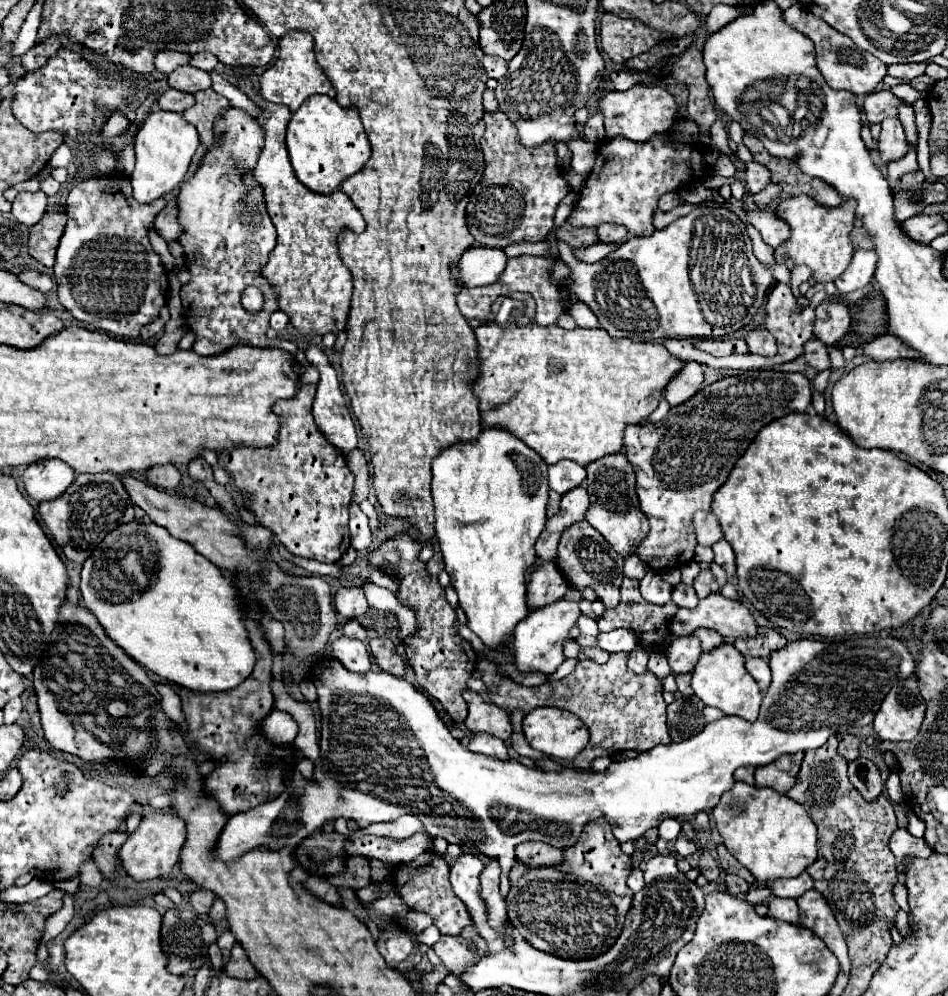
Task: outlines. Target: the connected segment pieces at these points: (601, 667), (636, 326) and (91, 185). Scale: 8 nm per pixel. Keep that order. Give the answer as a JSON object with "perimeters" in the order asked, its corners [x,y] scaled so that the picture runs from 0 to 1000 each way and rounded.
{"perimeters":[[[[649,655],[642,657],[642,663],[638,667],[630,667],[626,663],[611,663],[600,679],[592,683],[579,683],[562,691],[554,691],[537,685],[537,681],[528,681],[528,677],[522,675],[524,669],[520,669],[518,665],[505,665],[505,669],[509,675],[507,683],[514,689],[516,701],[535,715],[543,711],[560,715],[569,709],[585,709],[604,715],[621,731],[623,737],[621,747],[604,763],[604,769],[611,773],[621,773],[628,761],[642,759],[655,753],[685,753],[691,747],[706,745],[706,735],[701,727],[704,707],[699,705],[697,689],[687,675],[668,677],[661,671],[661,661],[661,655]]],[[[756,205],[737,207],[704,229],[691,231],[687,237],[664,239],[628,265],[611,263],[602,249],[590,239],[588,251],[592,261],[602,269],[598,289],[626,311],[632,329],[640,331],[647,341],[664,339],[668,343],[695,343],[704,339],[761,339],[786,329],[794,321],[818,279],[820,283],[832,285],[832,269],[824,265],[803,265],[792,251],[788,225],[769,209]]],[[[132,177],[90,179],[75,191],[69,205],[73,221],[60,249],[56,277],[60,283],[60,299],[79,321],[128,339],[147,339],[149,329],[168,319],[168,311],[176,303],[174,293],[178,283],[168,255],[157,245],[155,231],[164,229],[161,221],[174,205],[174,199],[159,205],[147,205],[138,195],[138,185]]]]}

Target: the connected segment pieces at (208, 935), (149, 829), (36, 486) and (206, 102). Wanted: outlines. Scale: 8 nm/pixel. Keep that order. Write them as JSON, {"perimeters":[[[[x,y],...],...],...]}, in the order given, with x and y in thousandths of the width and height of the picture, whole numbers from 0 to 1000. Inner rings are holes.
{"perimeters":[[[[176,914],[170,932],[170,950],[178,962],[178,976],[182,978],[199,978],[218,966],[218,952],[229,944],[229,936],[220,930],[220,924],[212,918],[204,918],[204,914]]],[[[166,815],[159,821],[151,821],[145,833],[136,837],[136,841],[126,853],[126,861],[128,861],[132,876],[145,886],[174,882],[180,878],[182,869],[187,867],[193,847],[195,847],[195,825],[185,817]]],[[[60,462],[39,464],[31,468],[24,476],[26,492],[39,504],[62,500],[77,484],[77,480],[79,480],[79,474],[73,472],[69,464],[60,464]]],[[[225,88],[206,92],[204,96],[206,96],[206,106],[195,110],[193,116],[197,122],[201,122],[208,129],[214,147],[225,149],[231,145],[225,137],[225,122],[231,118],[231,112],[242,106],[242,102],[239,102],[239,98],[229,94]]]]}

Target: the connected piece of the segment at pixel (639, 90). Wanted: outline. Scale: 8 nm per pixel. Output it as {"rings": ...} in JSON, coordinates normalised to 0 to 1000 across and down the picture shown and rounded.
{"rings":[[[668,86],[659,92],[640,92],[632,100],[632,110],[638,116],[638,133],[666,143],[685,143],[689,137],[706,133],[714,120],[714,102],[697,86]]]}

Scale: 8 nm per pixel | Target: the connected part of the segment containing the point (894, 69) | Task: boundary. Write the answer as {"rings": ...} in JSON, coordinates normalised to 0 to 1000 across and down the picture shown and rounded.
{"rings":[[[942,64],[942,66],[938,66],[938,76],[959,82],[959,80],[976,74],[976,68],[978,68],[978,64]]]}

